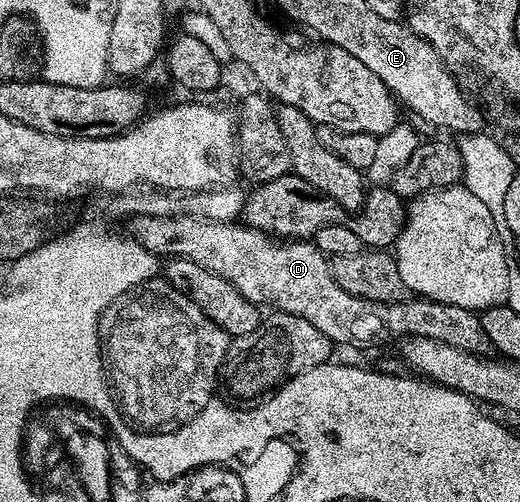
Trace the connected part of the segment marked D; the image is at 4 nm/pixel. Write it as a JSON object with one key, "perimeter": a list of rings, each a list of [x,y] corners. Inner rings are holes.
{"perimeter":[[[196,214],[189,215],[133,215],[130,220],[132,223],[130,236],[147,252],[154,252],[161,258],[187,258],[190,262],[202,266],[207,272],[226,278],[226,282],[236,287],[252,304],[257,306],[269,304],[269,309],[306,318],[310,326],[318,326],[318,330],[322,330],[328,340],[336,346],[352,344],[355,340],[360,344],[384,344],[387,340],[400,342],[407,337],[417,336],[446,346],[454,346],[454,350],[473,352],[476,356],[489,355],[490,345],[480,325],[480,317],[469,308],[450,306],[446,302],[423,298],[405,298],[389,304],[358,298],[342,290],[342,286],[334,282],[329,257],[319,252],[315,243],[270,236],[266,232],[259,232],[256,228],[249,228],[243,222],[220,223],[203,219]]]}

